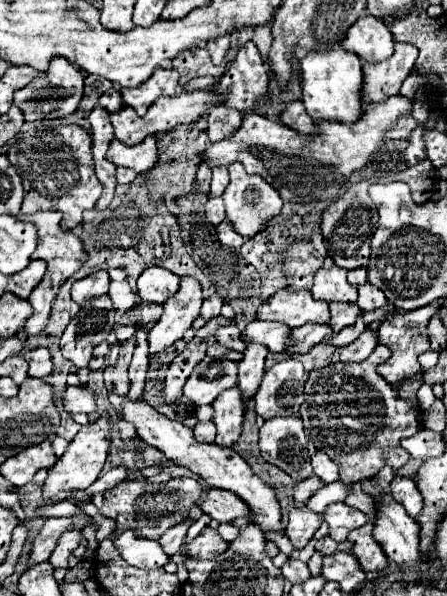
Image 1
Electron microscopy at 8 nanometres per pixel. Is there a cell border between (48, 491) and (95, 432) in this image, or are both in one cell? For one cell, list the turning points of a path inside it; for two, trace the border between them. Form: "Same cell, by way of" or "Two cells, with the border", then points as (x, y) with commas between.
Same cell, by way of (83, 449)

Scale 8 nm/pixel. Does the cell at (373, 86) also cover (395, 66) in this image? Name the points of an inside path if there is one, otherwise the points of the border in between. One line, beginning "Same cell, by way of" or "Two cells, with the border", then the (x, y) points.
Same cell, by way of (385, 78)

